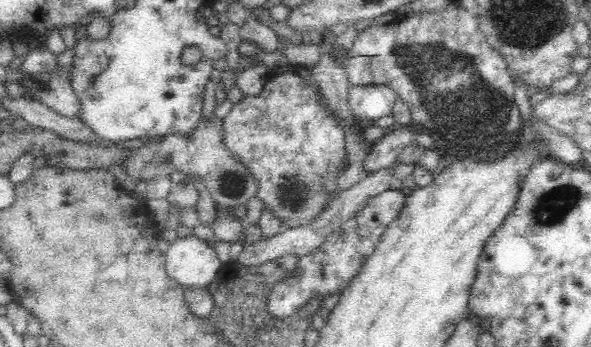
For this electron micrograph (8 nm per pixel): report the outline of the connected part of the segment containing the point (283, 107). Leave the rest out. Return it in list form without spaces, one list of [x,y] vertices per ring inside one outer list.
[[[296,69],[276,72],[264,84],[264,90],[258,96],[244,96],[223,118],[226,145],[256,173],[260,183],[256,197],[281,220],[282,229],[306,224],[324,210],[329,201],[328,196],[336,190],[338,184],[340,172],[337,172],[337,164],[346,156],[346,129],[322,104],[320,94],[316,83],[313,80],[311,83],[306,82]]]

